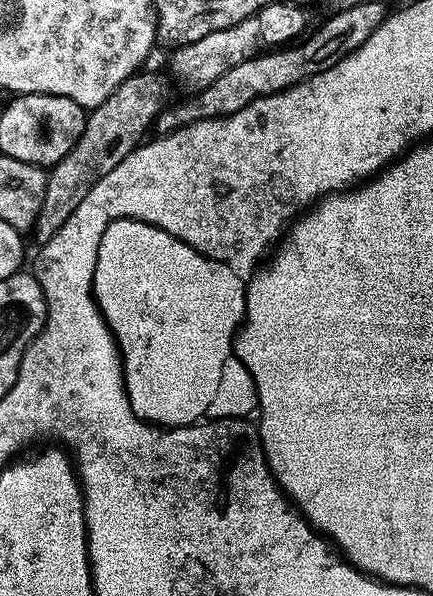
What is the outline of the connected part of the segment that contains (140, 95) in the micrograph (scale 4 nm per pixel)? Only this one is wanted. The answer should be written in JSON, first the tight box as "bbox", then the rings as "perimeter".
{"bbox":[33,69,172,244],"perimeter":[[[140,69],[121,81],[121,85],[117,85],[117,89],[113,89],[101,105],[90,108],[85,129],[81,137],[77,137],[77,145],[73,145],[73,149],[69,149],[69,153],[65,153],[65,157],[50,168],[45,201],[41,201],[41,211],[37,213],[33,228],[36,244],[47,243],[49,237],[53,237],[53,233],[57,233],[57,229],[73,217],[73,209],[85,201],[85,193],[89,193],[89,189],[93,189],[105,173],[117,169],[117,165],[121,165],[121,161],[125,161],[125,157],[129,157],[129,153],[144,142],[146,135],[143,134],[152,130],[160,111],[172,102],[172,80],[164,72],[163,76],[159,71],[147,70]]]}

